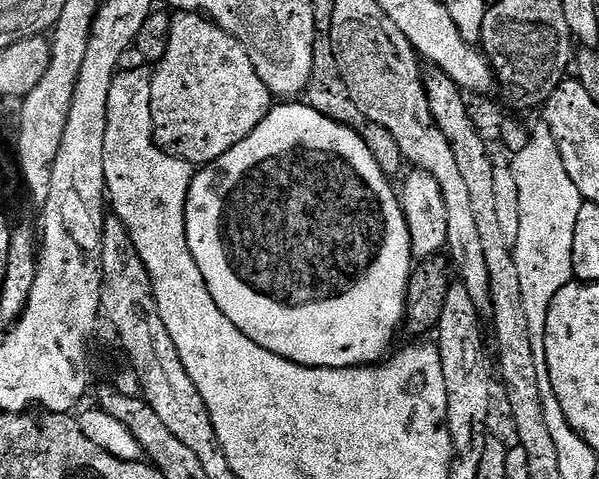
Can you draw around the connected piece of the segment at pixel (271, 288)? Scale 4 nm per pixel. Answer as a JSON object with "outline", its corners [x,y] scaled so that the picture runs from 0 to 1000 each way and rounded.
{"outline":[[[467,215],[449,228],[437,257],[431,257],[431,265],[424,265],[404,299],[384,307],[377,324],[339,347],[322,367],[311,415],[307,447],[317,532],[324,532],[324,549],[331,549],[331,566],[337,566],[341,595],[357,633],[364,633],[371,658],[377,658],[377,666],[384,666],[404,699],[431,716],[431,724],[499,762],[526,770],[583,770],[593,762],[633,756],[649,735],[646,729],[653,724],[661,693],[669,693],[674,645],[681,639],[681,585],[691,559],[684,482],[678,474],[663,397],[658,386],[654,395],[654,386],[638,349],[631,349],[631,332],[618,324],[618,307],[611,307],[608,292],[584,265],[566,261],[558,248],[519,228],[513,215]]]}

